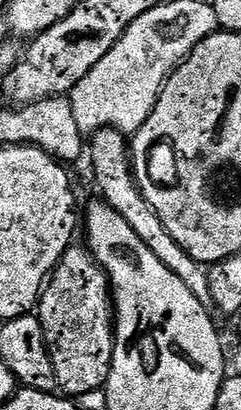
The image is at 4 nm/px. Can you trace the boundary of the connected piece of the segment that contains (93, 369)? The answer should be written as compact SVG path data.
M68 247L55 265L37 300L39 326L49 353L49 361L55 367L55 376L63 384L76 384L79 388L95 388L106 381L111 369L111 355L115 345L113 335L113 308L109 303L107 273L100 268L95 257L86 247Z

